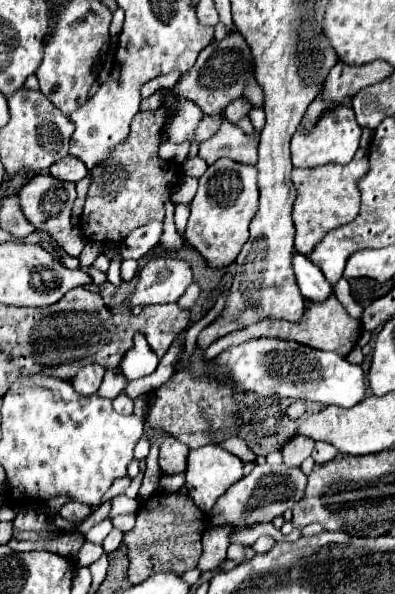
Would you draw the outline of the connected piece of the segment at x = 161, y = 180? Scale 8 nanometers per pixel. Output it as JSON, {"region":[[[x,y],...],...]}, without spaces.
{"region":[[[158,108],[156,112],[138,112],[132,120],[128,140],[122,142],[104,162],[92,168],[92,184],[80,218],[80,230],[90,242],[120,244],[134,228],[150,220],[164,220],[164,200],[170,196],[172,186],[180,180],[176,164],[156,158],[166,120],[168,112],[164,108]]]}

